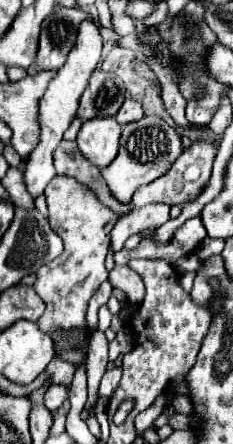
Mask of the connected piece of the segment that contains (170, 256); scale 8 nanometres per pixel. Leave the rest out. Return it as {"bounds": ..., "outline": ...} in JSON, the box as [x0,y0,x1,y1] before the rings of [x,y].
{"bounds":[114,217,208,265],"outline":[[[192,217],[174,231],[172,241],[156,245],[152,243],[152,239],[144,239],[136,249],[122,249],[114,253],[114,261],[116,265],[126,265],[130,259],[146,257],[146,259],[166,259],[170,263],[176,263],[180,257],[194,253],[206,237],[208,233],[200,217]]]}

